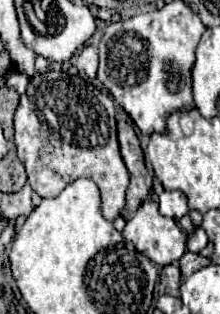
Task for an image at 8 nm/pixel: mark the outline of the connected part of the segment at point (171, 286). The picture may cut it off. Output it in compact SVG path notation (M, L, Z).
M172 262L170 266L164 266L160 272L160 294L178 296L178 286L180 286L180 268L178 262Z

